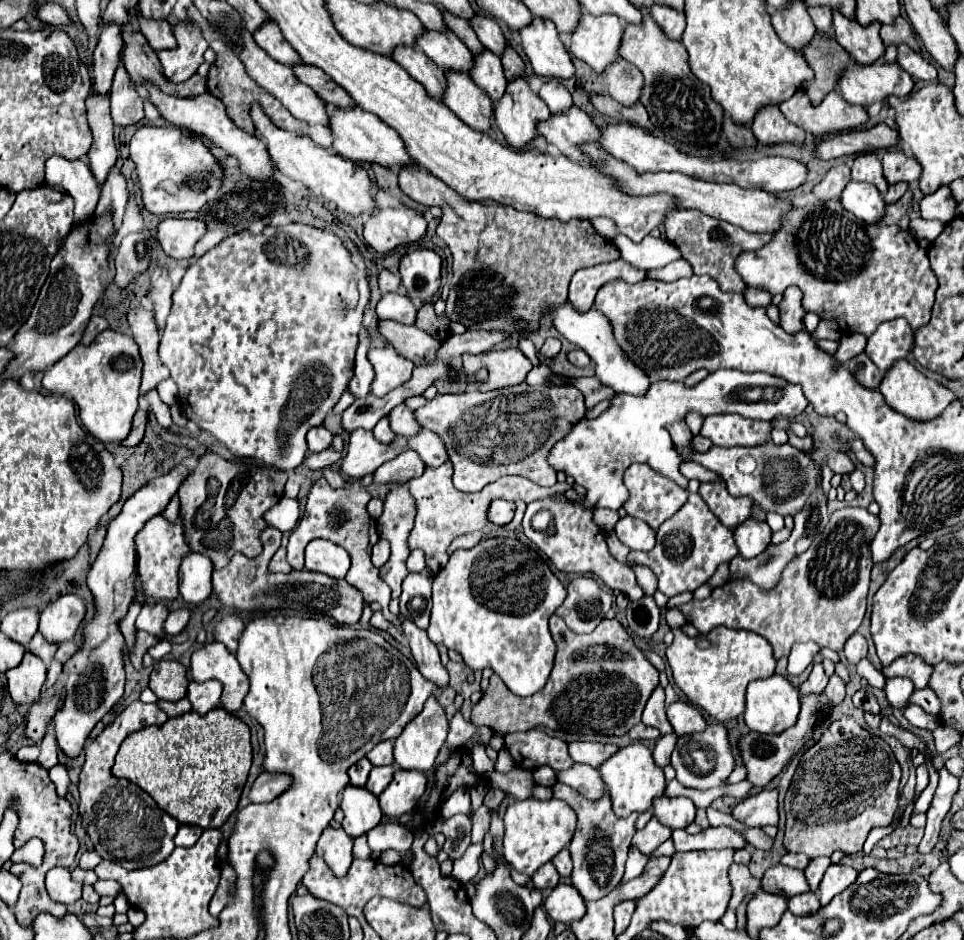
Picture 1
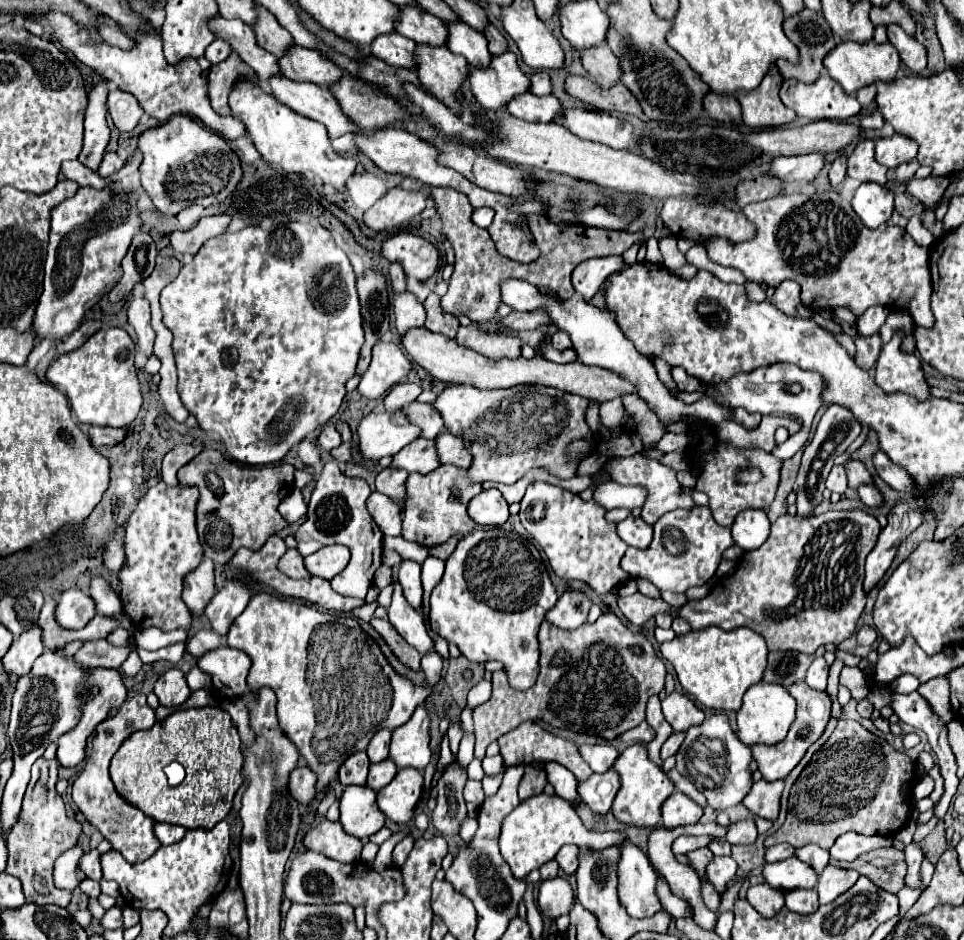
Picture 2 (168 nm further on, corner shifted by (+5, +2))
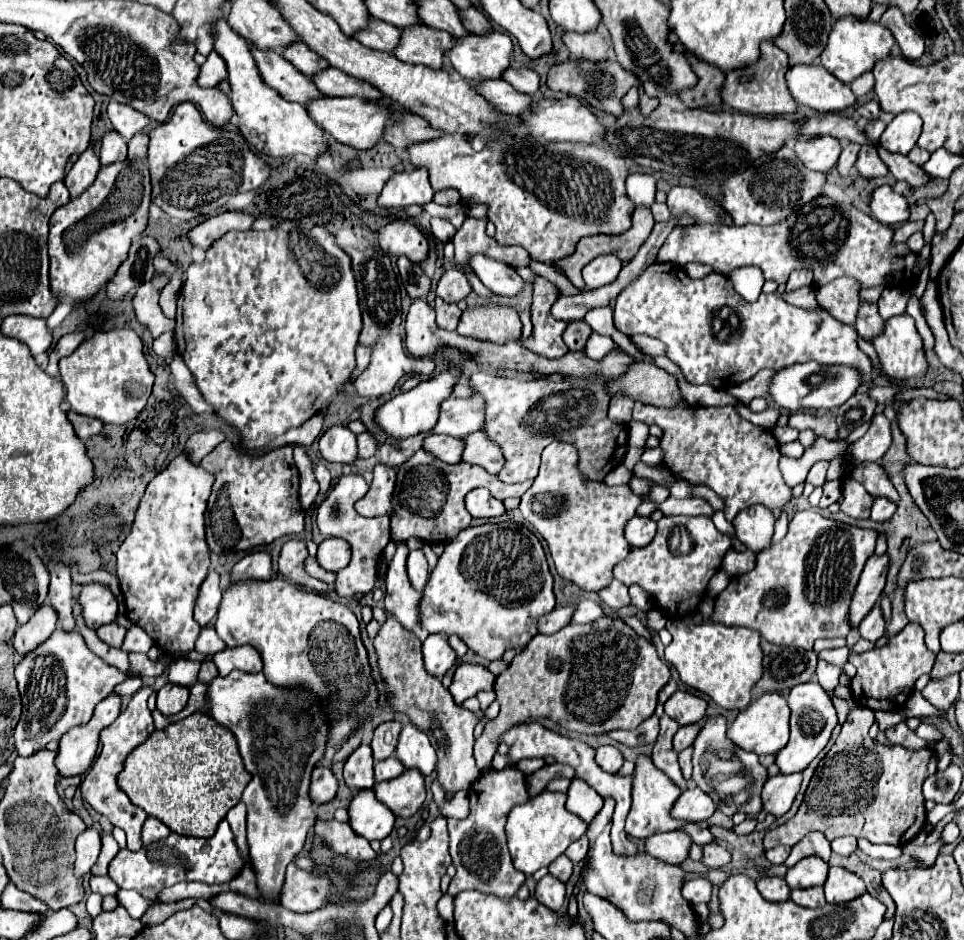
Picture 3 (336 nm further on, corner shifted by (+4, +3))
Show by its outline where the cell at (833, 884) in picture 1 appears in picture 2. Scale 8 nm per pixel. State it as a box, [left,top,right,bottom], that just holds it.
[818,865,858,905]

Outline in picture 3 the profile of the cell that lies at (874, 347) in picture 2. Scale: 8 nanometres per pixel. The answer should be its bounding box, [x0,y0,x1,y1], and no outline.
[855,304,883,342]

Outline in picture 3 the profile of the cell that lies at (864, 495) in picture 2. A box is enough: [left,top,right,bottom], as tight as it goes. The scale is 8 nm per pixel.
[871,498,897,522]

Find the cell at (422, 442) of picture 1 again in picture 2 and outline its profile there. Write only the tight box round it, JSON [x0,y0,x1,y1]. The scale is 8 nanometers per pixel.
[436,433,472,469]

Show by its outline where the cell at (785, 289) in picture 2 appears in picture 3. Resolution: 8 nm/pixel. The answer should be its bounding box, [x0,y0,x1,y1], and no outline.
[785,270,811,292]

